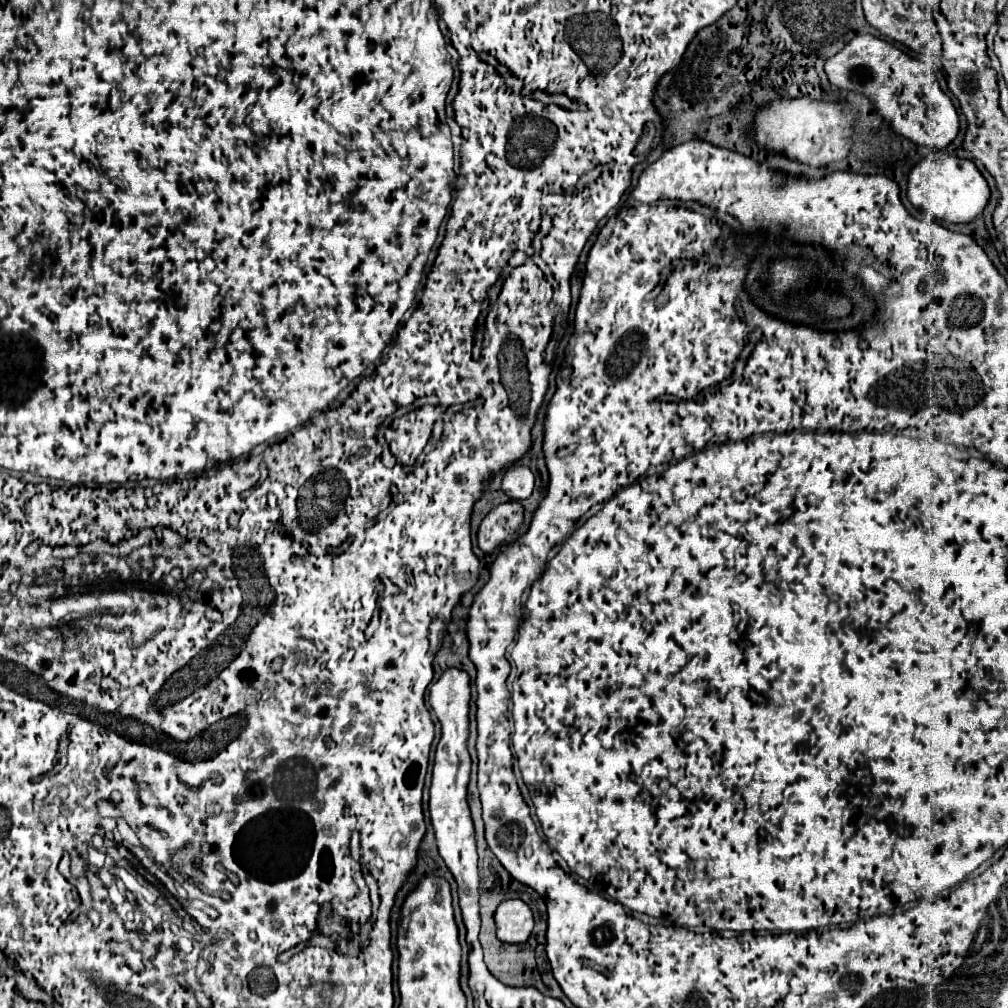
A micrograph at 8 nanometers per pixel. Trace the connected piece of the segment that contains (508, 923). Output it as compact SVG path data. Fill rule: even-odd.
M518 898L500 902L494 920L498 928L498 938L508 944L526 942L534 928L534 916L530 906Z

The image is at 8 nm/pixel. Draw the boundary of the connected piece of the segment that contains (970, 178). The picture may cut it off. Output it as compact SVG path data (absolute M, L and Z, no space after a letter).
M928 156L916 164L908 176L908 200L926 210L934 220L966 224L978 218L990 200L990 188L972 160L956 156Z

